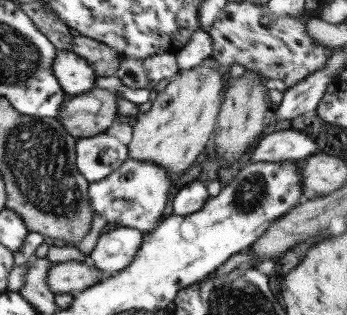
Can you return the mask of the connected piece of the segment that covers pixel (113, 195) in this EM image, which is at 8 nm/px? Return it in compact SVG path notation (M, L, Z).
M126 159L118 169L115 169L110 175L101 181L87 184L87 198L90 203L90 209L94 215L104 217L108 223L115 223L117 226L129 227L140 230L142 233L148 232L160 223L162 210L166 203L169 194L169 187L172 183L167 179L168 173L164 167L158 165L148 164L143 162L136 162Z

